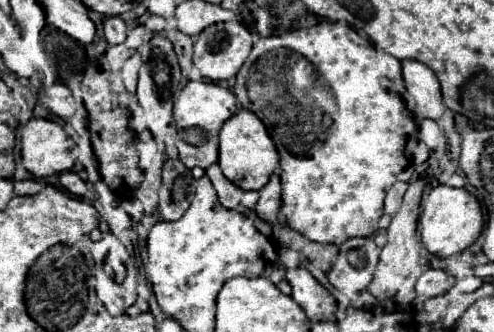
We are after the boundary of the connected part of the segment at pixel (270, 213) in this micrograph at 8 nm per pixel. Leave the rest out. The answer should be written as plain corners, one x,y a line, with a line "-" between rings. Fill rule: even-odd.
270,175
270,181
266,181
266,185
258,191
258,201
254,205
254,213
266,223
274,223
276,215
278,215
278,205
280,205
278,177

